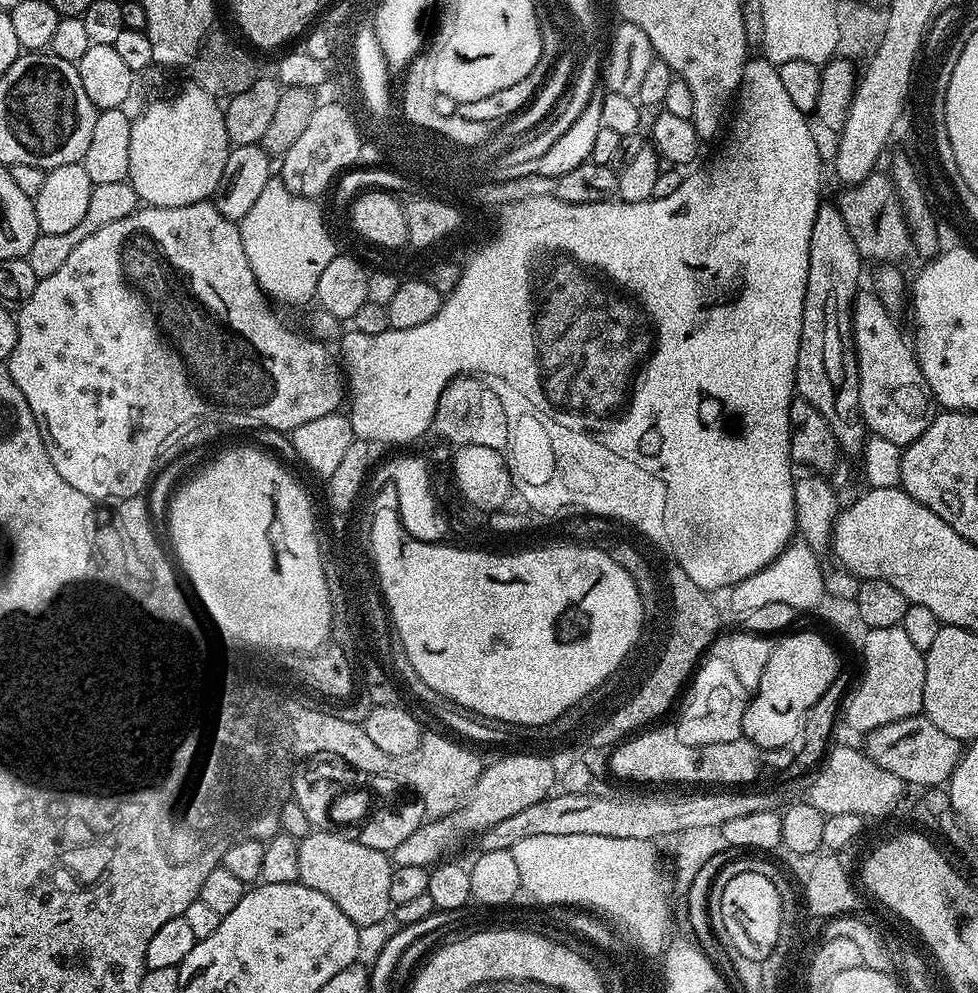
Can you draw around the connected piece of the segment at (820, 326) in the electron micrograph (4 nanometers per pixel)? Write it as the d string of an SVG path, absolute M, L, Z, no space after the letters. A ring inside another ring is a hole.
M821 203L810 230L808 277L802 310L802 334L796 363L796 392L799 399L810 402L826 418L837 445L859 453L866 439L866 425L860 415L856 349L852 347L852 304L860 280L862 249L850 234L846 218L835 203Z

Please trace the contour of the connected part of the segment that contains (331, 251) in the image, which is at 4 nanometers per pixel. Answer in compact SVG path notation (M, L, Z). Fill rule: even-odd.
M269 182L254 202L254 206L238 222L242 234L242 246L246 250L246 258L254 270L256 280L265 293L271 294L275 300L285 300L288 304L304 304L311 301L316 294L318 278L322 278L322 270L338 255L338 248L324 225L324 216L315 199L294 196L282 182Z

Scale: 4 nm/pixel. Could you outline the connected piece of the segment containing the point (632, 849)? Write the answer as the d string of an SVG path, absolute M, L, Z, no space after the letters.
M534 834L534 838L522 838L522 842L515 844L510 851L518 866L521 889L529 892L538 903L562 904L558 906L599 914L613 925L621 924L646 955L659 957L670 940L670 892L664 889L656 848L655 843L638 838L602 838L602 834Z

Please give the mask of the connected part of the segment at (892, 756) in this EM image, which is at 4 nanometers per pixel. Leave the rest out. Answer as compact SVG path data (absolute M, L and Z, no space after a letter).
M923 714L878 726L878 730L867 733L863 740L863 751L875 764L882 766L882 770L890 770L890 774L902 778L905 785L921 784L924 790L947 785L962 755L961 741L950 738L950 734L942 734L942 730Z

